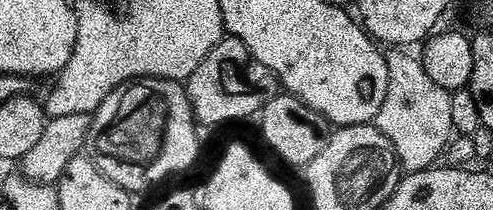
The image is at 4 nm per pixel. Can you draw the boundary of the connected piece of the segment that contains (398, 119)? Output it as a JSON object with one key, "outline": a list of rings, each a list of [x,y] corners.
{"outline":[[[393,52],[387,57],[387,72],[389,73],[389,79],[387,80],[387,100],[383,100],[383,108],[375,119],[375,125],[378,130],[381,131],[381,135],[386,138],[388,142],[395,148],[397,153],[397,158],[401,161],[401,169],[405,174],[418,174],[424,170],[432,170],[438,165],[445,157],[445,150],[449,147],[450,142],[453,141],[455,137],[455,131],[453,128],[453,121],[451,120],[451,100],[453,99],[453,94],[448,90],[439,88],[439,84],[435,84],[435,80],[431,80],[431,76],[427,76],[425,71],[425,65],[421,63],[420,57],[414,56],[412,58],[412,53],[409,52]]]}

